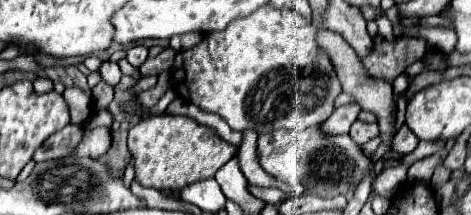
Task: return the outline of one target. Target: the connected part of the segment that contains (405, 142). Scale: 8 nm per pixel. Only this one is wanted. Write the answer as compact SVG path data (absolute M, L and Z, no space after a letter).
M402 124L402 128L394 136L392 150L398 152L398 154L402 154L402 156L406 156L406 154L410 154L418 146L418 142L420 142L420 138L406 124Z

